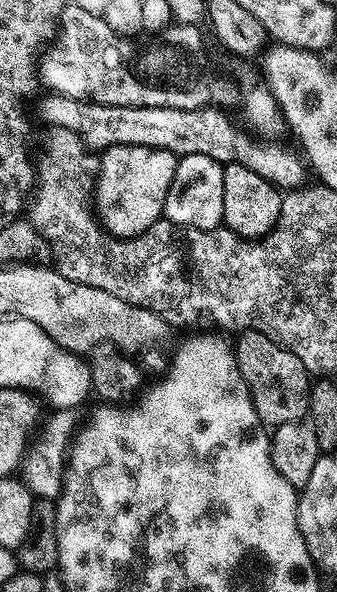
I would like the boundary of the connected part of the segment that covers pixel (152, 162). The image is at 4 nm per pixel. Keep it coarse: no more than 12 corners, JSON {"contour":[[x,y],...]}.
{"contour":[[122,145],[99,156],[94,211],[117,239],[163,216],[173,151]]}

